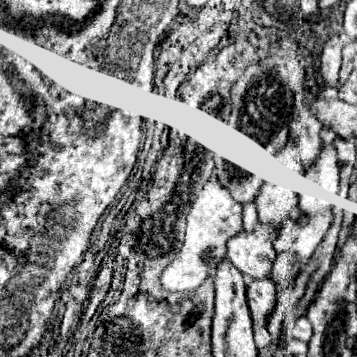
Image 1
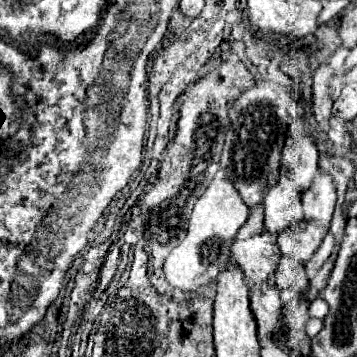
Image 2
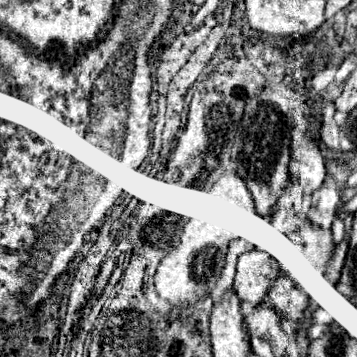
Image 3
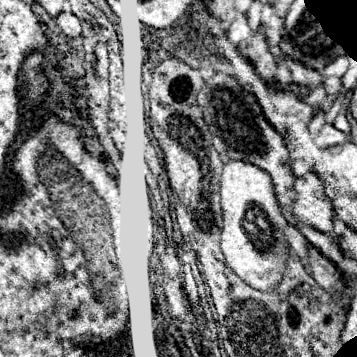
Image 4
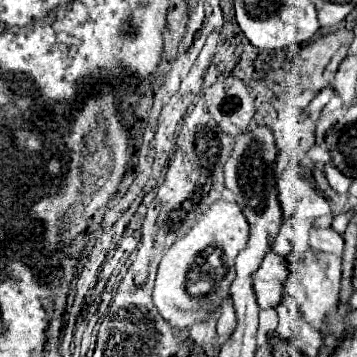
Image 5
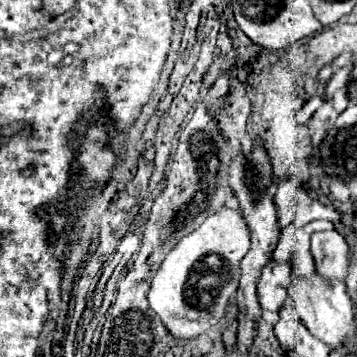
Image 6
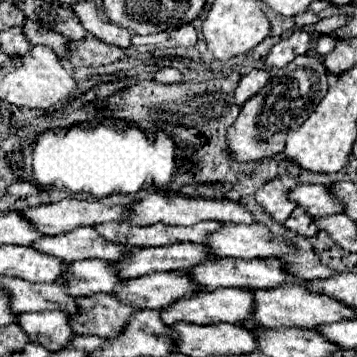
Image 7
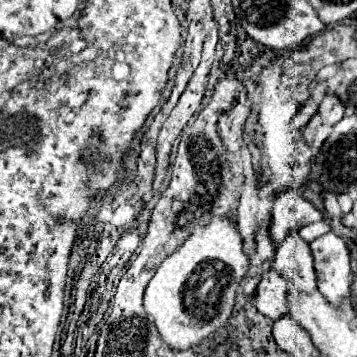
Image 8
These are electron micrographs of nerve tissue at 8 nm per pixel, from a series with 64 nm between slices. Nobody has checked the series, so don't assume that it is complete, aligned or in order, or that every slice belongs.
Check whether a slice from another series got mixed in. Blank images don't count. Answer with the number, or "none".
7

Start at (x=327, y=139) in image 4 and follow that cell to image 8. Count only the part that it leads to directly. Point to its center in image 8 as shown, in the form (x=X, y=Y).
(x=332, y=255)

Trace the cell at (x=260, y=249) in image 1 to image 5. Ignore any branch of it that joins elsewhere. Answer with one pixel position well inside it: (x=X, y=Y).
(x=270, y=282)

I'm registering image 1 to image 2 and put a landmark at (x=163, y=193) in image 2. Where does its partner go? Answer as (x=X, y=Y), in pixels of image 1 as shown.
(x=158, y=205)

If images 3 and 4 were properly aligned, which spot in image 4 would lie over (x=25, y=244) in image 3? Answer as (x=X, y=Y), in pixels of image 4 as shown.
(x=90, y=319)

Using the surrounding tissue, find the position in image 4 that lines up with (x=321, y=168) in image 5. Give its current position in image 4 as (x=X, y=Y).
(x=295, y=84)

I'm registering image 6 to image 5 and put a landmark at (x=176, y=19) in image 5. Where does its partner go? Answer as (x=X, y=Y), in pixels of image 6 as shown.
(x=174, y=19)

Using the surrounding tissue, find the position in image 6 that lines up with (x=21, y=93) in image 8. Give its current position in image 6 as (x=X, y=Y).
(x=20, y=95)

